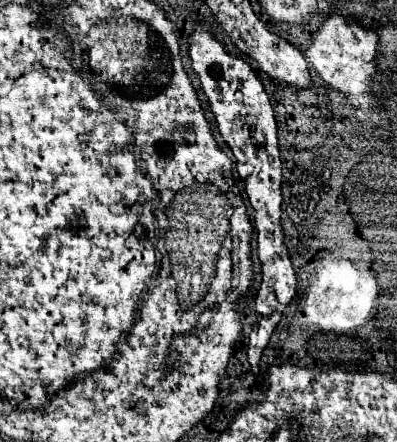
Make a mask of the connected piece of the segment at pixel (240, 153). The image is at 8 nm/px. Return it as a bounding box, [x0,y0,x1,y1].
[188,20,296,386]

